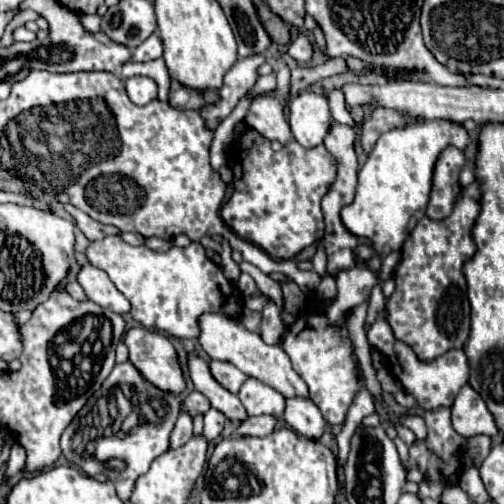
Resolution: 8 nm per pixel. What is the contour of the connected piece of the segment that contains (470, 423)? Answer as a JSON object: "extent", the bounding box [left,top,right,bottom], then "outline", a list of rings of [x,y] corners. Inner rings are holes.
{"extent":[452,385,498,437],"outline":[[[470,385],[462,387],[452,405],[452,425],[464,437],[472,437],[478,433],[494,437],[498,433],[494,417],[488,411],[484,399]]]}

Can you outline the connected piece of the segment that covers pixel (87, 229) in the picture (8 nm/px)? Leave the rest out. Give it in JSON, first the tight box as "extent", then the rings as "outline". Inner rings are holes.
{"extent":[64,203,120,241],"outline":[[[66,203],[64,205],[64,209],[74,217],[74,221],[76,221],[76,227],[90,239],[90,241],[94,241],[94,239],[104,239],[104,237],[108,237],[108,235],[114,235],[114,233],[120,233],[116,227],[106,227],[106,225],[102,225],[102,223],[98,223],[98,221],[94,221],[90,215],[86,215],[84,211],[80,211],[80,209],[76,209],[74,205],[70,205],[70,203]]]}

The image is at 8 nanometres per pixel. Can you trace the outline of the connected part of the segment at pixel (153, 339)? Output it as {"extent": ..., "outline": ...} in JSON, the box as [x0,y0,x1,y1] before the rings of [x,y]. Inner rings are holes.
{"extent":[124,325,186,395],"outline":[[[138,325],[138,327],[132,327],[126,331],[124,343],[130,349],[130,363],[134,367],[138,367],[138,371],[142,371],[142,375],[146,375],[146,379],[150,379],[150,383],[154,383],[156,387],[162,387],[164,391],[174,391],[176,395],[186,391],[184,371],[180,367],[176,347],[168,335],[164,335],[156,329],[144,329],[142,325]]]}

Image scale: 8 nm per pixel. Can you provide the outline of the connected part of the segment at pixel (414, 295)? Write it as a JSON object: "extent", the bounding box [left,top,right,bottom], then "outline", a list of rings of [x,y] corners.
{"extent":[384,183,480,361],"outline":[[[472,183],[466,189],[464,197],[454,205],[454,211],[452,211],[450,217],[438,219],[438,221],[430,219],[430,217],[422,217],[418,221],[418,225],[414,227],[414,231],[410,233],[408,241],[404,243],[402,259],[400,259],[396,271],[392,273],[392,279],[396,281],[396,289],[386,299],[386,307],[384,307],[386,319],[392,327],[394,337],[398,341],[410,345],[420,361],[434,361],[450,349],[462,349],[468,341],[470,303],[468,303],[468,297],[466,297],[466,279],[462,275],[462,265],[476,251],[476,245],[472,243],[472,237],[470,237],[470,229],[472,229],[474,219],[478,217],[478,211],[480,211],[478,199],[480,199],[478,185]]]}

